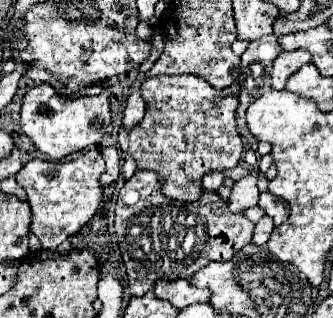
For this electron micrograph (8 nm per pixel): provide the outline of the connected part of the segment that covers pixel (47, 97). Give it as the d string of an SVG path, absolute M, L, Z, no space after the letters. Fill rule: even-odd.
M51 84L33 86L23 98L21 130L33 140L39 152L47 154L51 160L61 160L67 154L79 152L101 140L105 128L111 124L109 98L111 98L109 88L103 88L103 92L97 96L61 98Z

